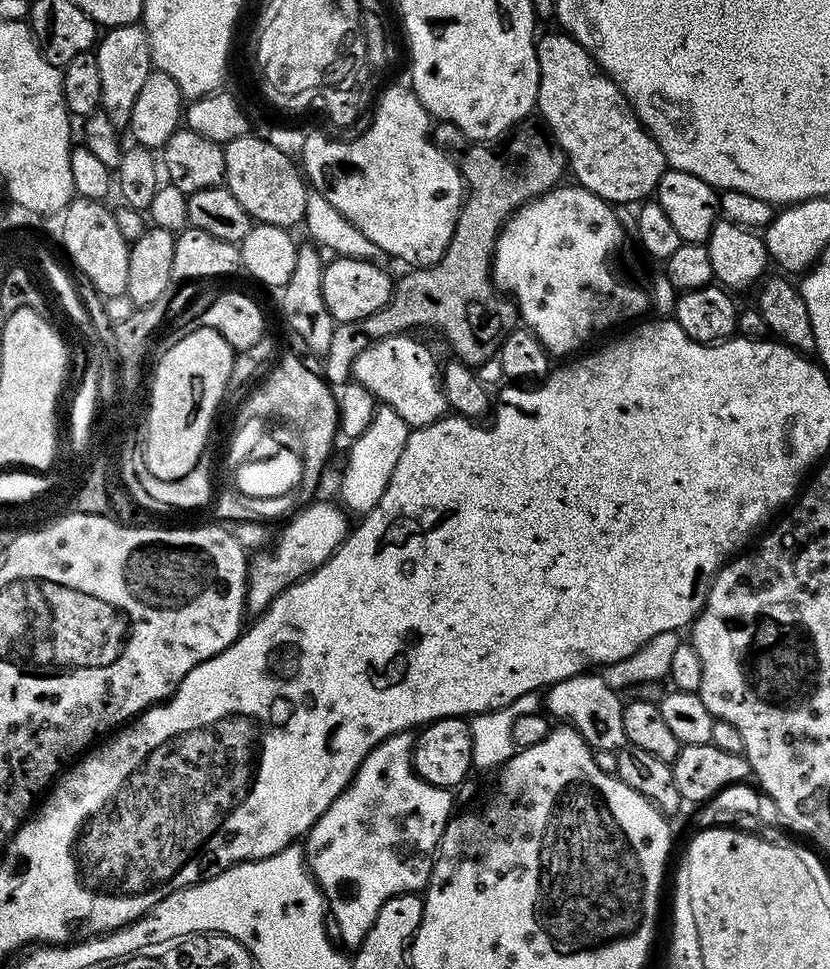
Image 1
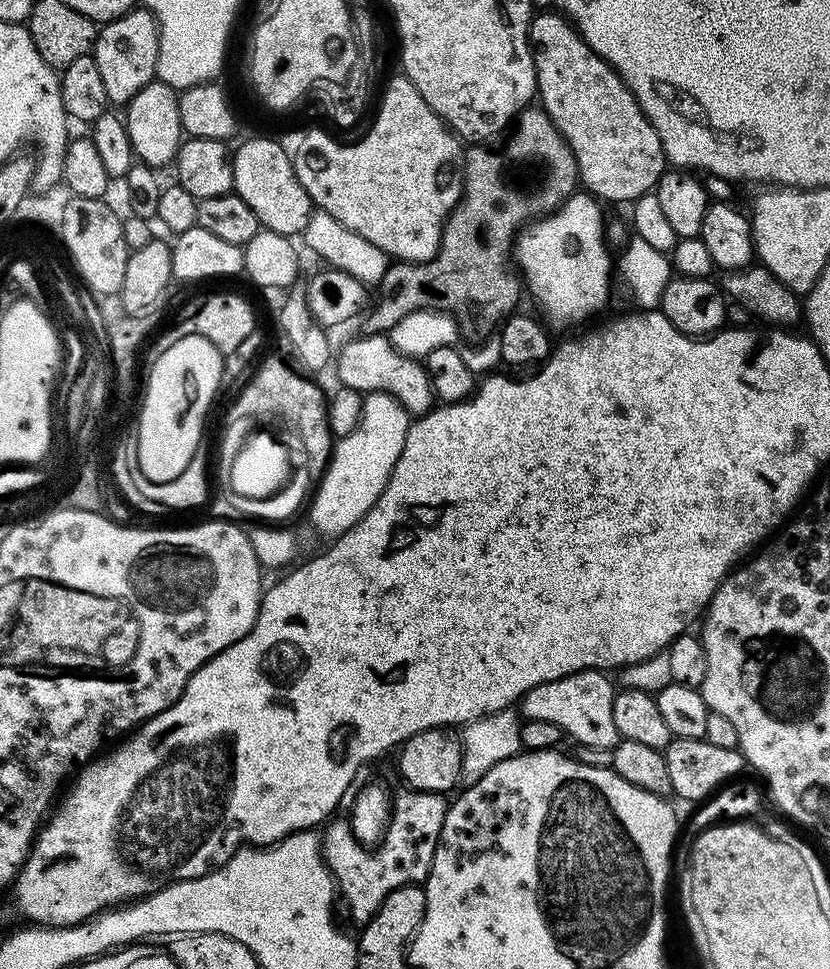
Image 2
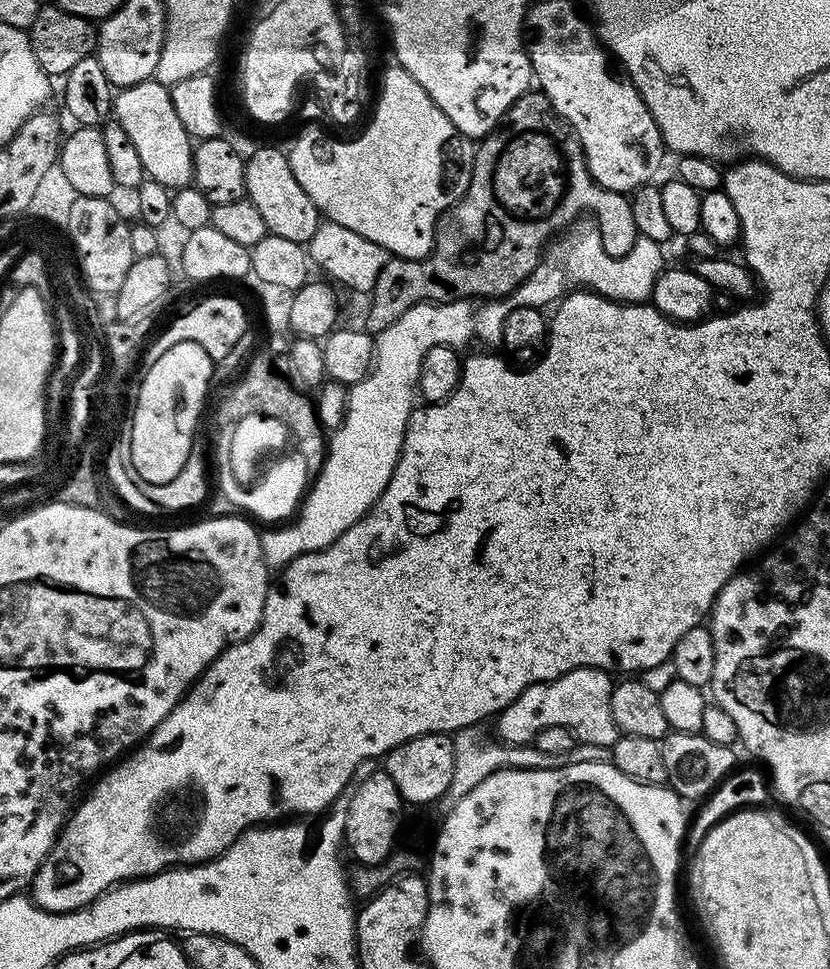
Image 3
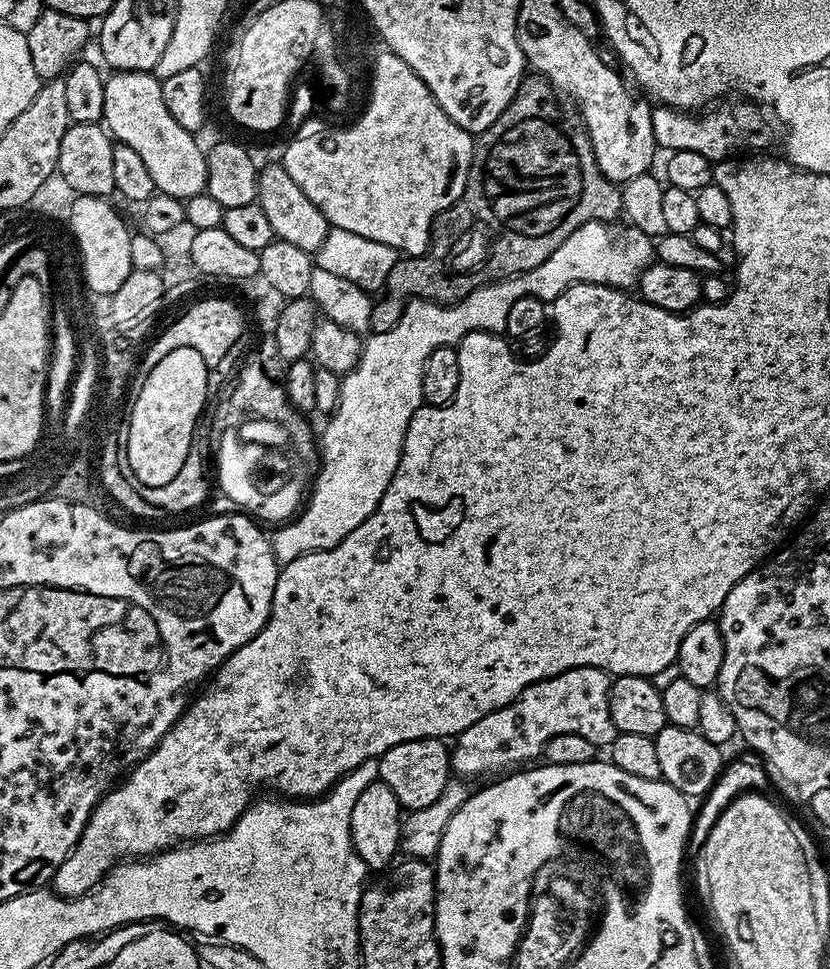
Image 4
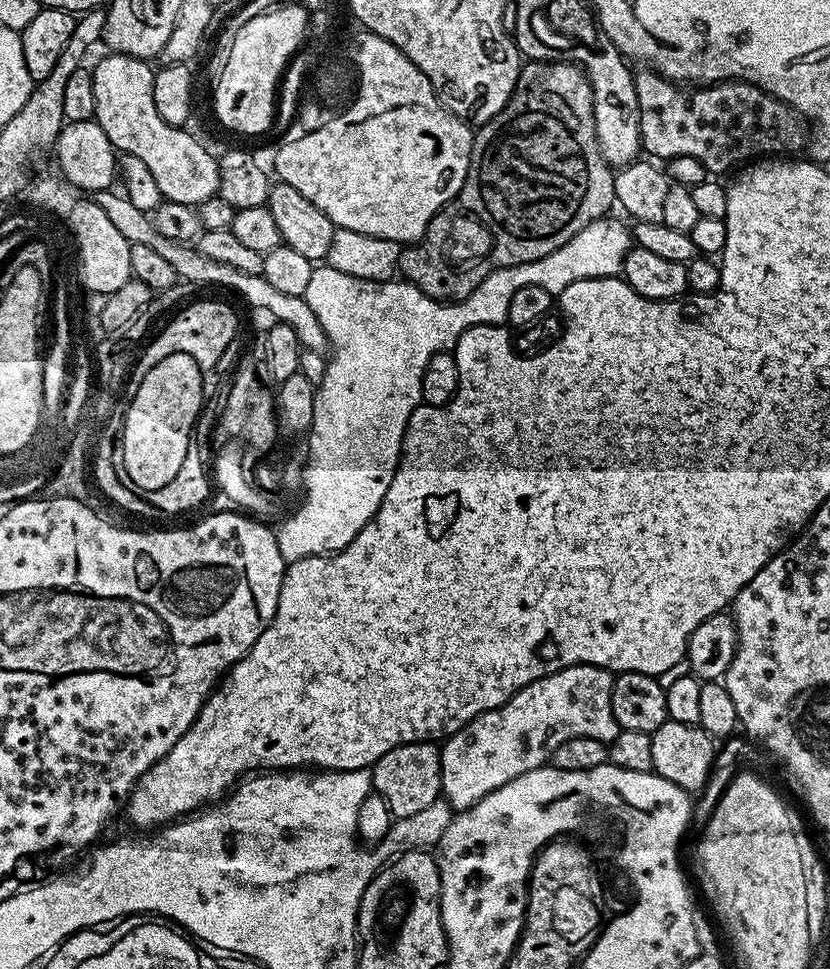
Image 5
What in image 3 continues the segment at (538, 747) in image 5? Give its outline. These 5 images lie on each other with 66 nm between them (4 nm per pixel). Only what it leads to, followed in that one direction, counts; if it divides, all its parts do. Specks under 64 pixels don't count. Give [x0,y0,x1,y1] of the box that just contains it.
[495,668,618,748]

